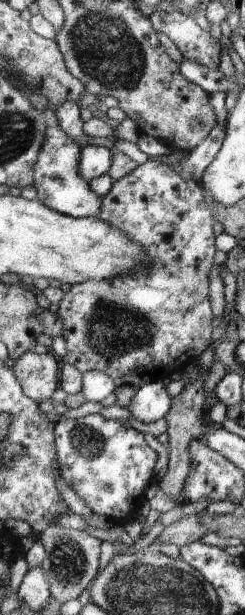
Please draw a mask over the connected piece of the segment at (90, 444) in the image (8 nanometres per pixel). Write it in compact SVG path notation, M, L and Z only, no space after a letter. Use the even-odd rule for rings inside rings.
M87 414L83 417L77 419L61 419L59 423L54 424L54 436L55 436L55 447L57 452L57 461L60 466L61 478L65 481L80 499L85 502L87 507L89 507L92 513L97 513L97 515L103 515L113 524L124 524L133 519L139 510L141 502L144 500L145 487L155 479L155 462L157 461L157 453L148 445L148 436L142 434L140 431L133 429L132 427L125 427L123 423L114 420L107 419L99 414Z

